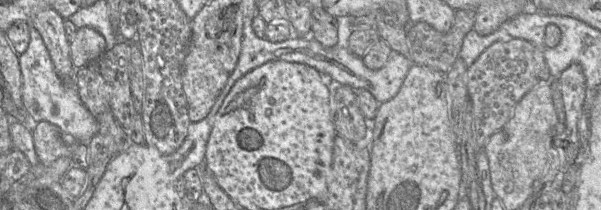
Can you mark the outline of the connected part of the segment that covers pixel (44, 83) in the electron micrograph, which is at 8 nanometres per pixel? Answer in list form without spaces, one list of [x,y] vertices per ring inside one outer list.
[[[29,25],[29,32],[30,32],[30,41],[28,44],[28,48],[26,51],[22,54],[19,55],[19,66],[20,66],[20,71],[21,71],[21,77],[22,77],[22,101],[23,101],[23,109],[24,111],[36,122],[41,122],[41,121],[47,121],[49,123],[52,123],[56,125],[66,136],[69,136],[72,138],[74,141],[77,141],[79,143],[88,143],[93,136],[95,136],[98,133],[99,130],[99,125],[97,122],[97,119],[90,113],[90,111],[86,108],[86,106],[83,104],[79,97],[78,93],[78,87],[76,85],[76,73],[75,73],[75,80],[72,83],[64,83],[64,81],[58,76],[54,65],[51,61],[49,52],[43,42],[43,39],[38,32],[32,25]]]

